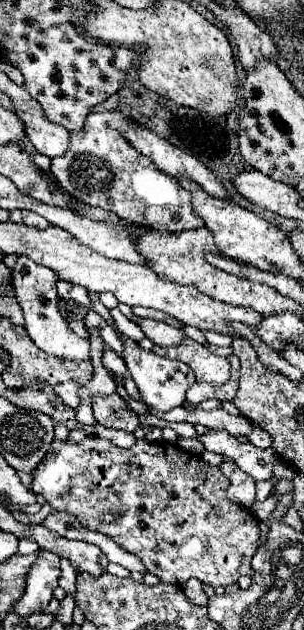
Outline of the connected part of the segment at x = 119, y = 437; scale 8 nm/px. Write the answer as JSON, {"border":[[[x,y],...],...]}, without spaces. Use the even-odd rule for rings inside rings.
{"border":[[[111,432],[111,436],[107,436],[107,438],[111,438],[113,444],[125,446],[125,448],[135,442],[135,436],[133,434],[127,434],[127,432]]]}

